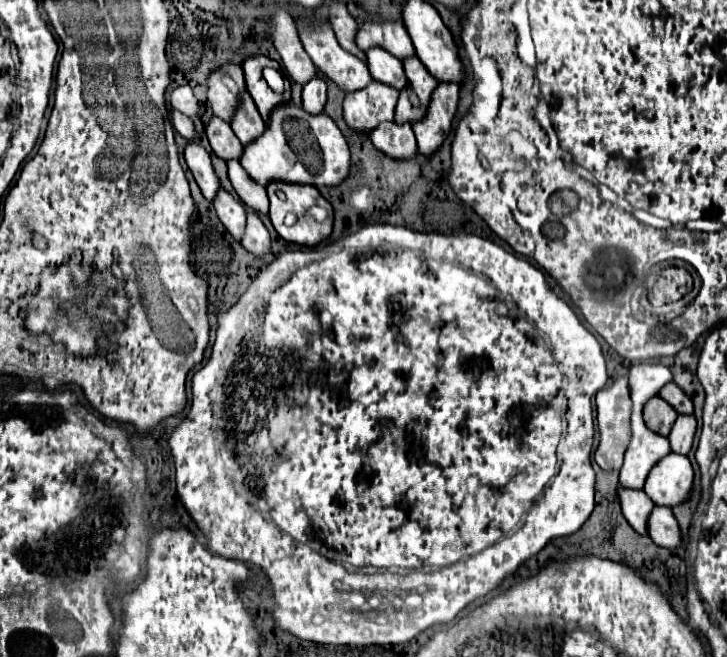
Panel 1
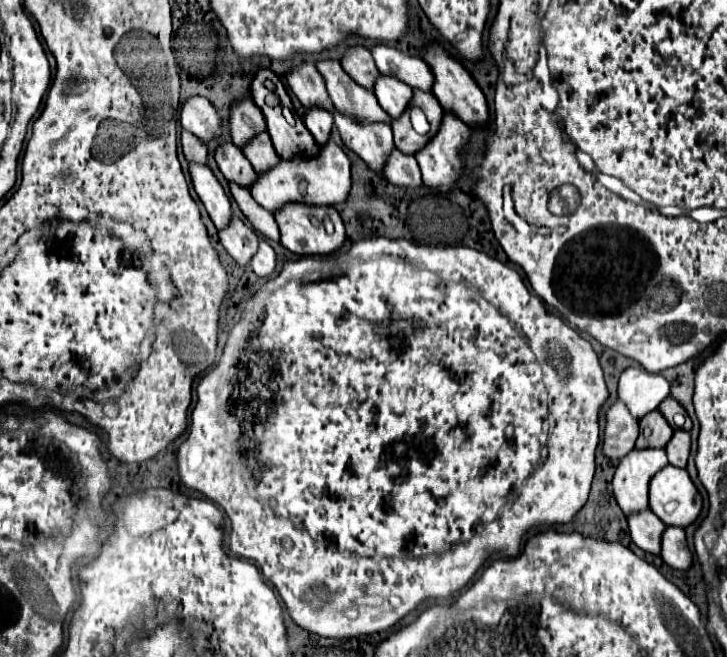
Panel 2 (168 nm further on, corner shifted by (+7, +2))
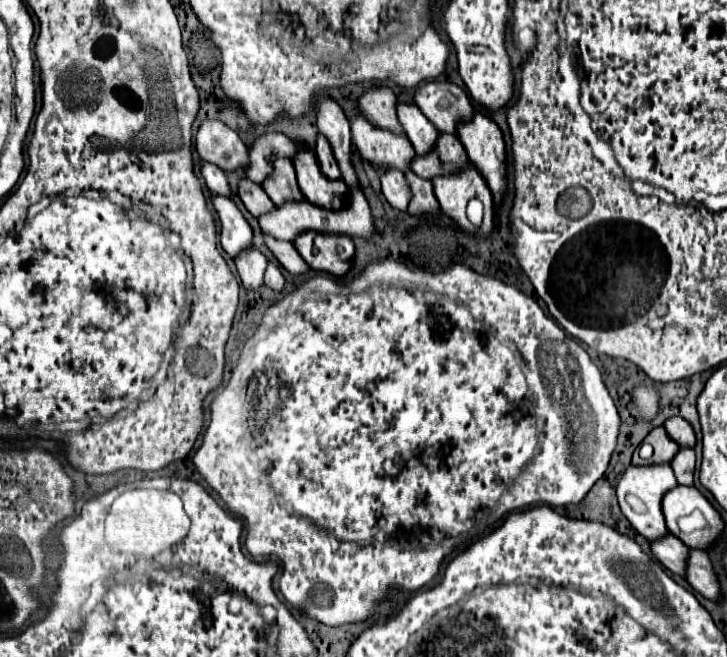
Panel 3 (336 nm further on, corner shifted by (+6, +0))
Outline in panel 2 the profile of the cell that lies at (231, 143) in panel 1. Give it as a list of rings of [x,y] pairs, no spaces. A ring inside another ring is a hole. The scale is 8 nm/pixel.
[[[223,143],[215,153],[217,165],[225,179],[229,183],[235,183],[239,187],[251,189],[251,185],[257,181],[257,173],[253,171],[249,159],[245,159],[243,151],[237,149],[233,143]]]

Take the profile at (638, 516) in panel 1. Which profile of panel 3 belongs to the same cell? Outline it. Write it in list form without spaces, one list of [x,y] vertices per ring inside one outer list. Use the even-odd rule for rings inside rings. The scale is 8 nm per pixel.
[[[666,533],[664,537],[660,537],[658,541],[650,541],[652,553],[654,557],[672,573],[682,575],[684,577],[684,569],[686,569],[686,555],[688,555],[688,547],[674,537],[672,533]]]

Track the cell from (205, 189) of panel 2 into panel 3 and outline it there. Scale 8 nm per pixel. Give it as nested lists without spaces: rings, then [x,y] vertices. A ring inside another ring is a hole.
[[[212,193],[212,205],[220,219],[220,245],[222,249],[234,257],[242,249],[252,245],[252,229],[248,221],[242,217],[238,207],[230,197],[222,197]]]

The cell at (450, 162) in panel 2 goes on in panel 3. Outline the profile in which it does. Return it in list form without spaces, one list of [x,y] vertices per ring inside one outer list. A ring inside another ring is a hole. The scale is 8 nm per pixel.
[[[468,161],[466,167],[460,169],[458,173],[446,173],[446,175],[432,177],[432,185],[434,185],[434,195],[440,203],[440,209],[446,215],[450,215],[460,225],[462,231],[470,229],[470,233],[474,235],[488,235],[492,231],[494,197],[490,193],[490,187],[486,185],[486,179],[482,177],[482,173],[476,169],[472,161]],[[472,197],[478,197],[484,203],[482,229],[474,227],[466,217],[466,203]]]

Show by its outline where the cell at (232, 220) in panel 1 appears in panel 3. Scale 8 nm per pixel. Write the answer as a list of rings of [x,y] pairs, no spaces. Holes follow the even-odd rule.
[[[250,247],[250,249],[246,249],[246,253],[242,253],[242,257],[234,257],[234,263],[236,263],[238,275],[244,283],[244,287],[260,289],[268,259],[256,247]]]

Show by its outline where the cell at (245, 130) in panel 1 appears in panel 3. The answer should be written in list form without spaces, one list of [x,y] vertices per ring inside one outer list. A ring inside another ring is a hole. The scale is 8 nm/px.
[[[278,157],[272,163],[272,173],[262,183],[262,189],[268,193],[274,205],[280,205],[282,201],[288,201],[288,199],[302,199],[292,161],[286,157]]]

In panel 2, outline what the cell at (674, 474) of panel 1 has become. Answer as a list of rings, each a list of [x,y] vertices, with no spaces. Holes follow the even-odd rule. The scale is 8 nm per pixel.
[[[667,465],[651,481],[651,511],[667,525],[689,527],[703,509],[703,499],[687,471]]]

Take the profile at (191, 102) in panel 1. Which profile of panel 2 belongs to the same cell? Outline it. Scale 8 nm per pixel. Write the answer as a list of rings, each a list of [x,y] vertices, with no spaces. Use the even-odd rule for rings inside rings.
[[[189,97],[179,109],[183,129],[197,135],[203,143],[223,137],[223,123],[215,107],[205,97]]]

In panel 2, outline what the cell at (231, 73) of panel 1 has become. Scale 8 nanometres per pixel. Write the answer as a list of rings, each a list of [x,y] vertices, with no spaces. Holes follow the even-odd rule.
[[[243,99],[243,101],[237,101],[231,109],[229,129],[231,129],[233,143],[239,149],[243,149],[257,133],[267,131],[267,123],[261,109],[251,99]]]

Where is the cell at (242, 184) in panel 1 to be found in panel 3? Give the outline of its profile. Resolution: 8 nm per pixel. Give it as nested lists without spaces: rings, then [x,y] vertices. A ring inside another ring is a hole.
[[[264,233],[264,241],[268,249],[274,253],[274,257],[282,263],[282,267],[286,267],[292,275],[308,271],[308,265],[302,261],[302,257],[298,255],[298,251],[294,249],[290,241],[278,241],[276,237],[270,237],[268,233]]]

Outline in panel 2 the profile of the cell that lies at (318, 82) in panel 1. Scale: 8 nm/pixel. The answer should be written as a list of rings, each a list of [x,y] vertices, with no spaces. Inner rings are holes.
[[[315,107],[313,111],[305,113],[305,127],[311,131],[317,145],[327,145],[333,129],[333,115]]]

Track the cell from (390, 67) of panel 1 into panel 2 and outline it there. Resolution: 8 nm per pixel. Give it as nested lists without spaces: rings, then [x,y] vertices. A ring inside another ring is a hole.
[[[383,75],[383,79],[377,79],[375,95],[377,95],[377,101],[381,103],[381,107],[391,115],[391,119],[397,119],[411,105],[413,89],[405,87],[405,83],[401,83],[397,79],[387,79]]]

